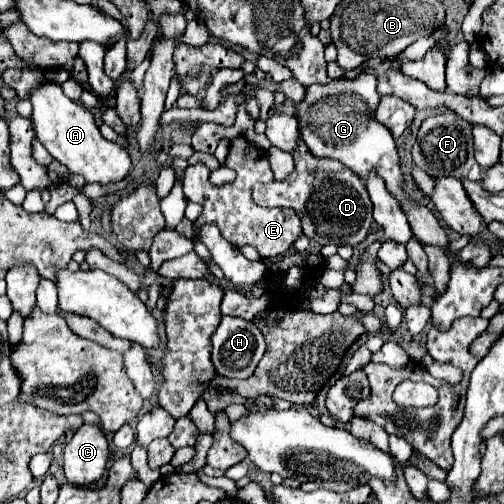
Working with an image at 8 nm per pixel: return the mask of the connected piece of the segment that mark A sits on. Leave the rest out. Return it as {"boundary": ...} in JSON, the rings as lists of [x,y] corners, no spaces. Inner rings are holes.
{"boundary":[[[48,82],[30,94],[32,102],[32,124],[38,140],[46,146],[46,150],[62,162],[72,174],[82,176],[86,182],[98,182],[102,186],[122,182],[130,168],[130,154],[126,146],[106,140],[94,122],[92,112],[88,112],[82,104],[72,102],[64,96],[62,88],[54,82]]]}

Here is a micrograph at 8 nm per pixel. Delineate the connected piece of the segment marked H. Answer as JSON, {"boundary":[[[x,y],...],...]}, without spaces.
{"boundary":[[[222,316],[210,342],[212,342],[212,364],[216,368],[216,374],[222,374],[226,378],[238,378],[238,380],[252,376],[256,364],[260,362],[266,350],[266,342],[260,328],[250,320],[238,316]]]}

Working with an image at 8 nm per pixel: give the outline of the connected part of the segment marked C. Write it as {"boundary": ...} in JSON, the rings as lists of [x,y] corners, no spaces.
{"boundary":[[[82,424],[74,436],[64,444],[62,468],[72,486],[88,488],[98,482],[110,458],[108,440],[100,426]]]}

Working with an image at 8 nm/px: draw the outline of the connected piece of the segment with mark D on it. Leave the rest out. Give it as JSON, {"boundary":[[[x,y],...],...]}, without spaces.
{"boundary":[[[300,140],[300,148],[294,152],[296,168],[294,172],[282,180],[272,184],[256,184],[252,188],[252,198],[258,206],[274,208],[294,208],[302,220],[304,234],[310,240],[316,240],[318,244],[348,244],[356,246],[360,244],[370,230],[372,224],[372,200],[368,196],[368,190],[364,182],[352,174],[344,164],[336,160],[320,160],[314,158],[308,148]]]}

